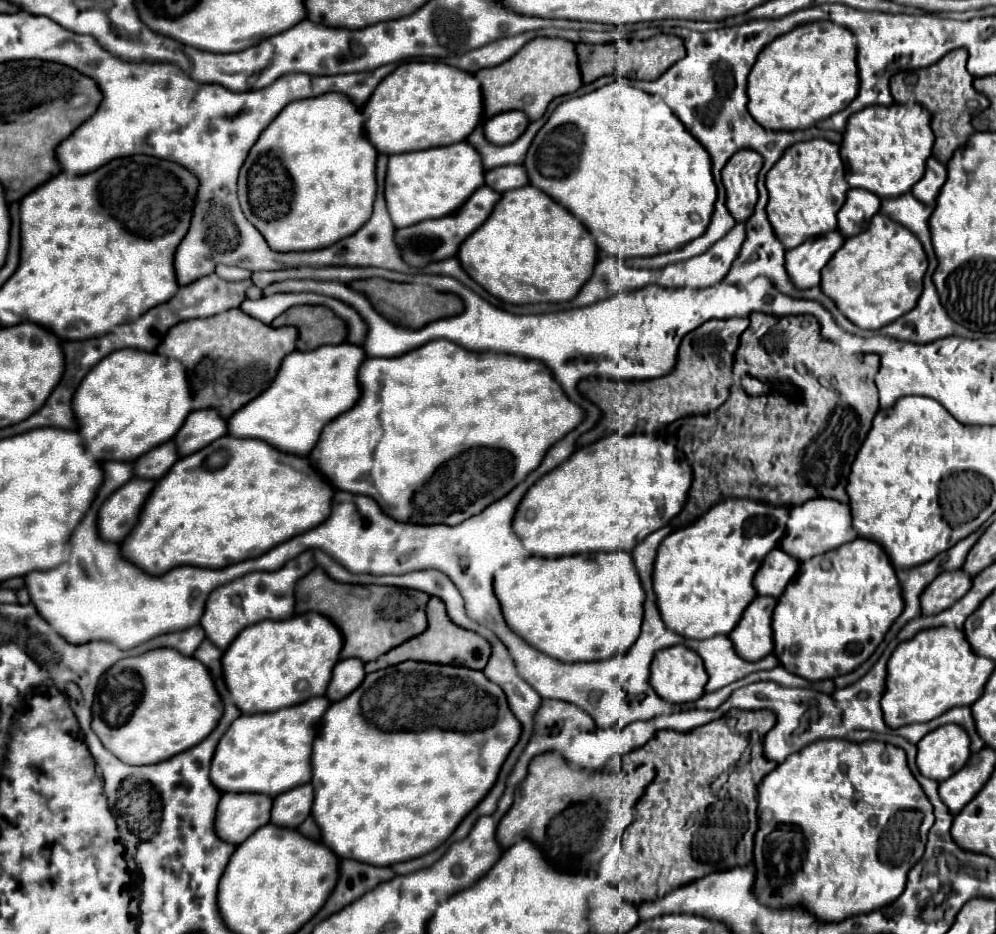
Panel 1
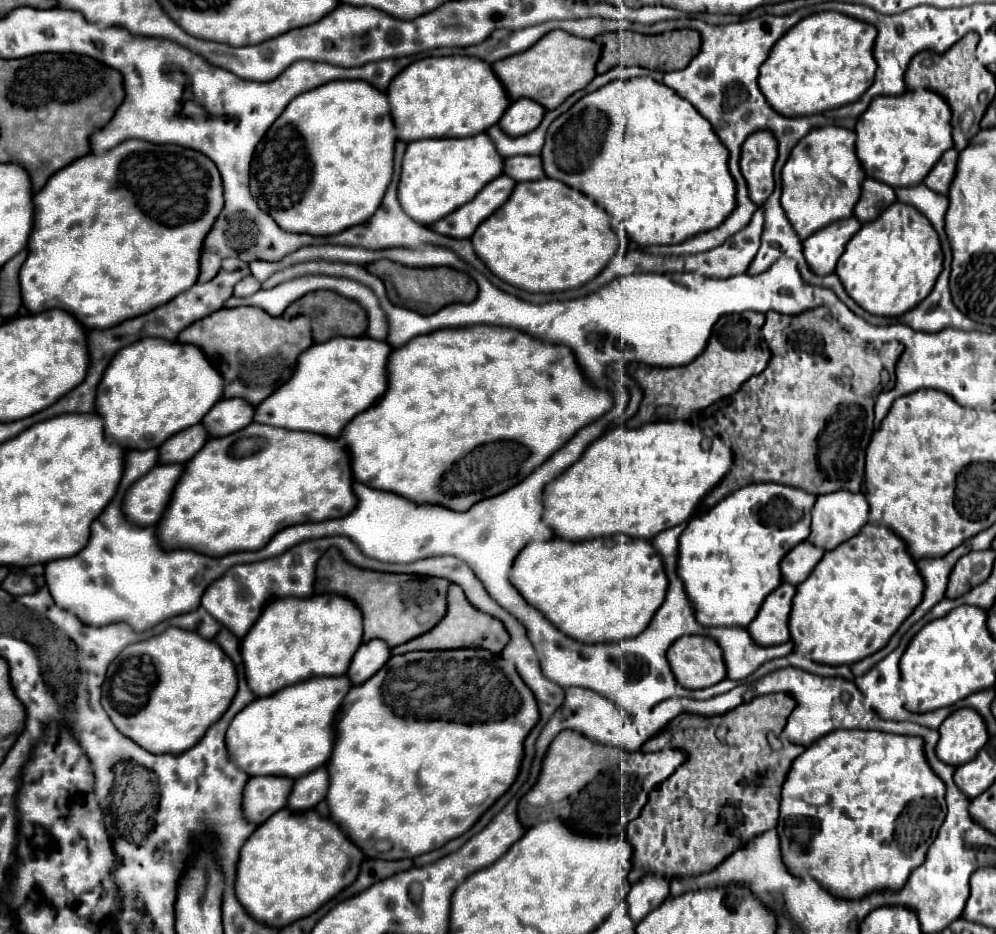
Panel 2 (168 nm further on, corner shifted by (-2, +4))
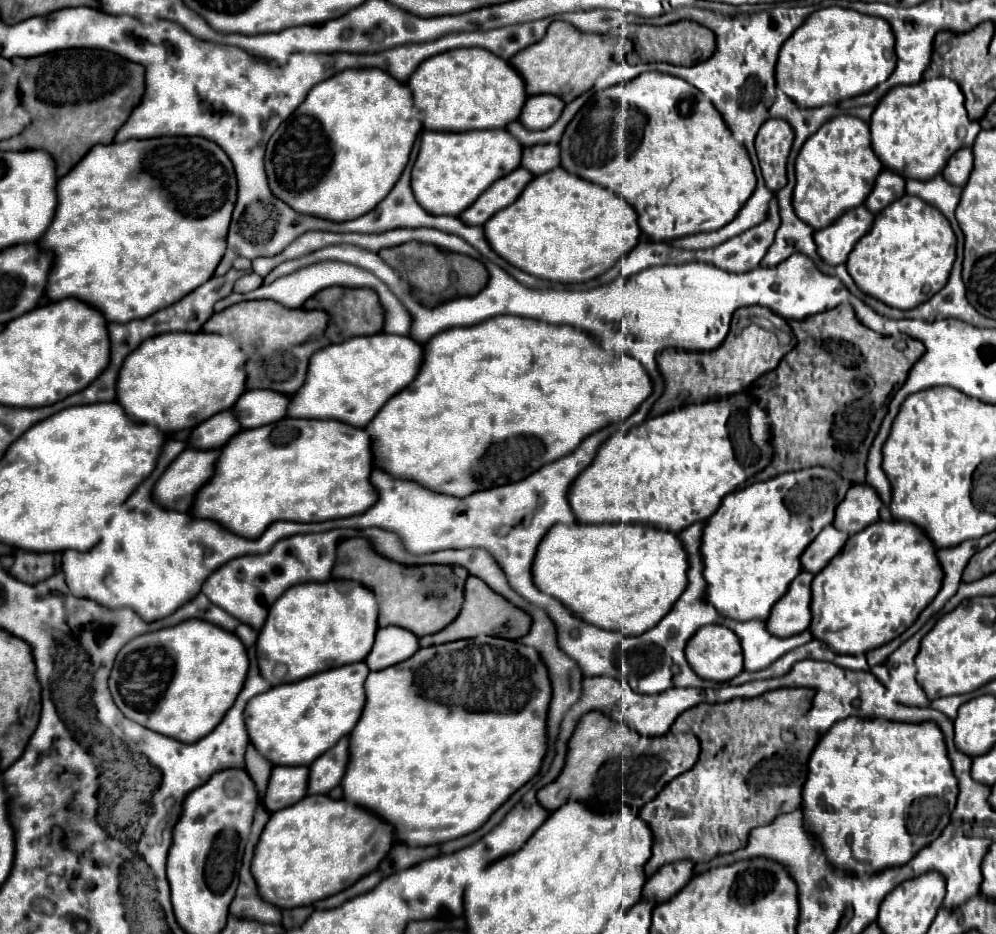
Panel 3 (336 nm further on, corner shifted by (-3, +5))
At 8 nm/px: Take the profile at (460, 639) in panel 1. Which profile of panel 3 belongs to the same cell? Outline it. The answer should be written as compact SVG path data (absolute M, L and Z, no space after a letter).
M470 576L466 582L466 594L464 594L464 606L462 612L458 614L458 618L446 626L444 630L424 636L420 640L422 646L434 646L434 644L444 644L444 642L454 642L454 640L462 640L462 638L472 638L478 634L490 634L490 636L502 636L502 638L522 638L524 634L528 634L532 624L530 614L526 614L524 610L512 606L504 596L494 594L492 588L488 588L480 578Z

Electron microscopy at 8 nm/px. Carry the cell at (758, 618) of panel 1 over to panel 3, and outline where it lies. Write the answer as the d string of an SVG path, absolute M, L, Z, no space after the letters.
M812 572L798 574L798 578L788 588L788 594L784 594L784 598L780 598L780 602L772 608L772 614L768 616L766 624L774 636L788 638L788 636L804 632L810 626L810 620L812 620L812 612L810 612L812 578L814 578Z

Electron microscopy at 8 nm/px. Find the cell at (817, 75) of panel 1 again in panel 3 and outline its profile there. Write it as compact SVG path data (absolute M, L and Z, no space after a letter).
M840 6L816 10L784 42L776 64L778 86L796 104L806 108L838 104L846 98L866 94L882 84L896 68L894 42L890 24L880 16L868 16Z

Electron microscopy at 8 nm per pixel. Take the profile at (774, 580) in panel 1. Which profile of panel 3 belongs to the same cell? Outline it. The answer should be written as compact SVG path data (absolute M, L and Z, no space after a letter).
M826 526L802 554L804 570L818 574L844 548L846 540L848 534L838 532L834 526Z

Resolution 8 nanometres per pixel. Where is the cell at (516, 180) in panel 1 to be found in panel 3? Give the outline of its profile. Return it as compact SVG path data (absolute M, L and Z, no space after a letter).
M548 144L548 146L528 146L524 148L522 154L522 168L530 170L532 174L544 174L548 170L554 170L556 166L560 166L560 150L556 156L556 148L558 144Z

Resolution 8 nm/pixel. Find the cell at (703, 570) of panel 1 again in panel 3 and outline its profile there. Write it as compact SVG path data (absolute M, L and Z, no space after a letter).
M812 466L728 494L720 510L708 518L702 536L704 578L714 608L734 620L766 620L772 606L802 572L802 552L824 526L834 522L836 506L850 486L852 482L846 482L840 472Z

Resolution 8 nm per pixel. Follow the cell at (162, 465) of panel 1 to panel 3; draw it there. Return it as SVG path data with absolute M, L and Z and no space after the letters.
M230 408L220 414L214 414L206 422L202 422L194 430L194 434L190 438L190 446L202 448L202 450L222 448L224 442L228 442L228 438L232 438L232 434L238 434L238 432L240 432L240 422L234 414L234 408Z

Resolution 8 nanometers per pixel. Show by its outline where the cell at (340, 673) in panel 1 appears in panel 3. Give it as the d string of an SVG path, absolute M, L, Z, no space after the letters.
M400 626L380 628L372 652L366 658L370 670L382 670L410 658L420 648L420 638Z

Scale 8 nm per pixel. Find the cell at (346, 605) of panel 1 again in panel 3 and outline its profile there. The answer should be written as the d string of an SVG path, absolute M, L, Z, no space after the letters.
M350 538L338 546L338 560L332 570L334 578L356 580L370 588L380 604L380 628L402 626L412 630L416 636L426 636L440 632L448 626L462 608L464 602L464 582L470 576L464 566L406 566L384 558L372 548L366 538Z

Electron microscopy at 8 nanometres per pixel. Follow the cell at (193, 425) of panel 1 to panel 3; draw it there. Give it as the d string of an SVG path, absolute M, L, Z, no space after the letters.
M248 390L234 404L242 428L258 428L286 416L292 396L272 394L272 390Z

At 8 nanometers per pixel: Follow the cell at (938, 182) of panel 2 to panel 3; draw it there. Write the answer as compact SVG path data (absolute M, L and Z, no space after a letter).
M960 148L950 160L948 166L944 168L944 178L948 178L948 182L956 184L956 186L964 186L968 182L968 176L972 172L974 166L974 156L972 156L972 148Z

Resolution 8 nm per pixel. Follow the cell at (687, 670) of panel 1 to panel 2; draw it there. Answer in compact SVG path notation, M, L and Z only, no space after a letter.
M711 637L677 639L667 651L667 661L675 681L685 689L705 689L725 679L723 655Z

